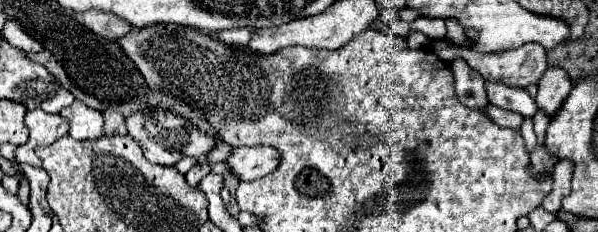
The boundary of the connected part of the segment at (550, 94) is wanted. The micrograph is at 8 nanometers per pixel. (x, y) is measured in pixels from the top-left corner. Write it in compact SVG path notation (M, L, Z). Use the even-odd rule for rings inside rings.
M549 67L543 79L539 81L539 93L535 101L547 117L553 117L569 93L571 93L571 81L567 73L559 67Z

